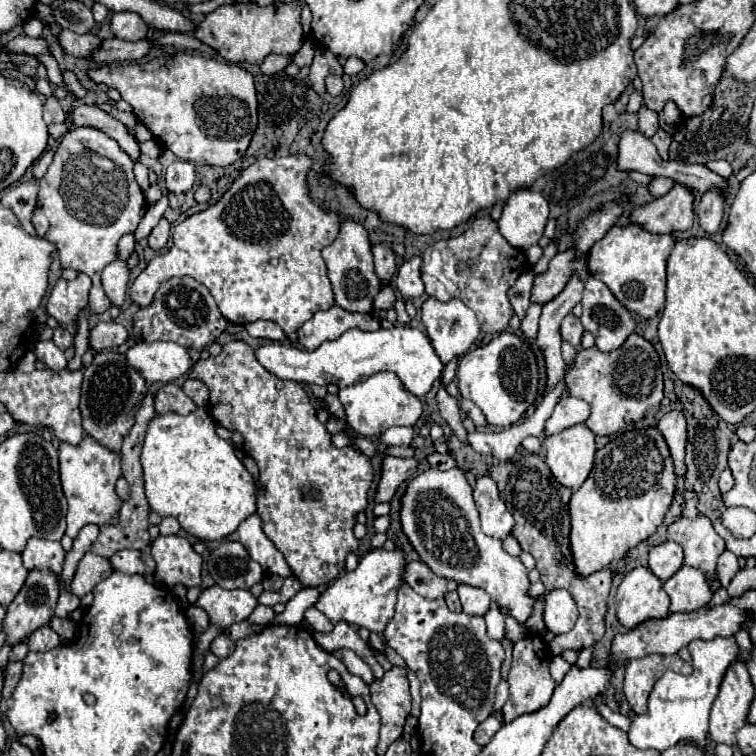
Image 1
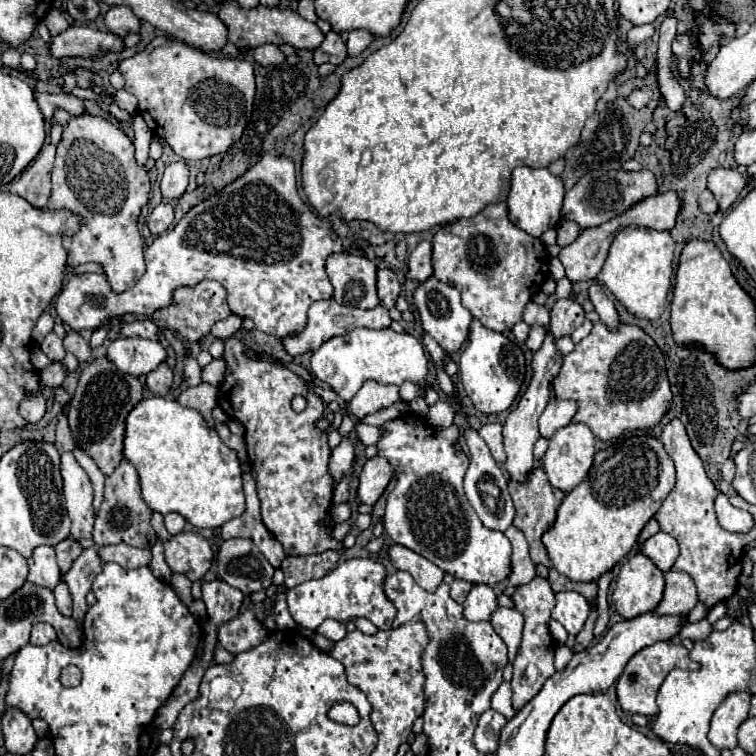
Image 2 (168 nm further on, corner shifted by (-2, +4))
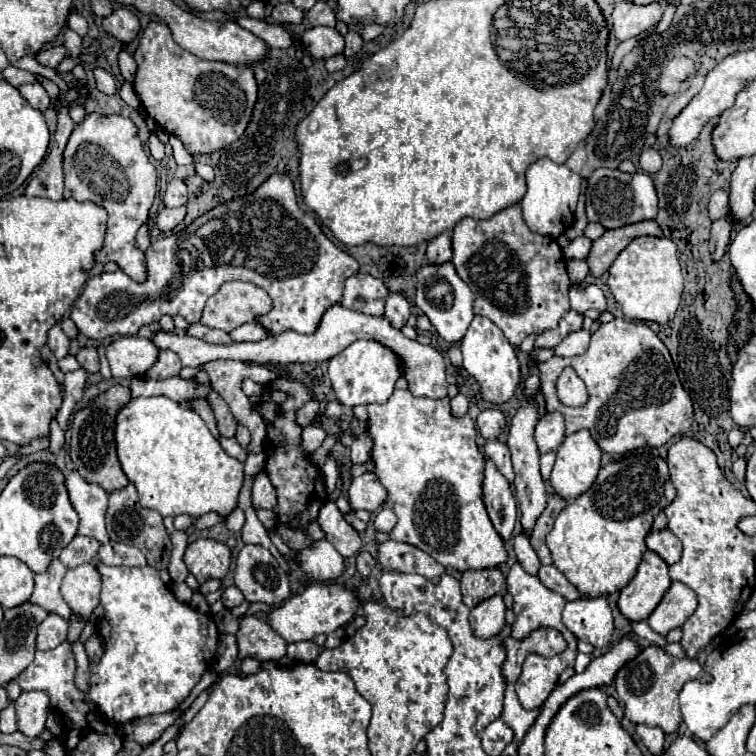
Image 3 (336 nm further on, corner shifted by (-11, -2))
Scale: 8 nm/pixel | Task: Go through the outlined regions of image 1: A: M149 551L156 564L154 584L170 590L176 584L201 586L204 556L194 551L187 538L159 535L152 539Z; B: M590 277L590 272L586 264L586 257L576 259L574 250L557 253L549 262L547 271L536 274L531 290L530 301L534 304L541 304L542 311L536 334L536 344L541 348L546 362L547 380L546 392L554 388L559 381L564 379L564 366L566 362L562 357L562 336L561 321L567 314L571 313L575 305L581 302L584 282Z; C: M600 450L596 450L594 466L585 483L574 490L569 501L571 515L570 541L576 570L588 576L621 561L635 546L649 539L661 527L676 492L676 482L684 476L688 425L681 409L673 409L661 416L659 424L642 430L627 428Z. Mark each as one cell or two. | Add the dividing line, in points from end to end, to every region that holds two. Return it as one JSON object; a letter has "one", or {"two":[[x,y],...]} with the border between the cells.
{"A":"one","B":{"two":[[583,282],[573,271],[560,292],[542,305]]},"C":{"two":[[655,427],[660,431],[666,442],[672,458],[674,472],[679,477]]}}

